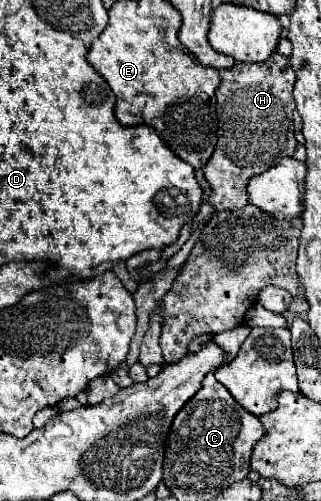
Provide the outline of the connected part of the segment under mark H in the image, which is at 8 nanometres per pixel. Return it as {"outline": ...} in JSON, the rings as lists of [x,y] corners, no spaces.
{"outline":[[[273,52],[267,62],[263,64],[245,64],[245,62],[235,62],[231,70],[221,70],[221,84],[217,88],[217,118],[219,118],[219,140],[215,146],[215,154],[211,160],[205,164],[203,172],[207,182],[213,188],[213,194],[207,198],[209,204],[215,206],[215,210],[237,210],[243,208],[249,202],[247,194],[247,182],[249,178],[269,170],[275,166],[281,158],[293,156],[297,140],[295,140],[295,126],[293,126],[293,110],[295,110],[295,100],[293,100],[293,82],[295,82],[295,72],[289,64],[289,58]]]}

